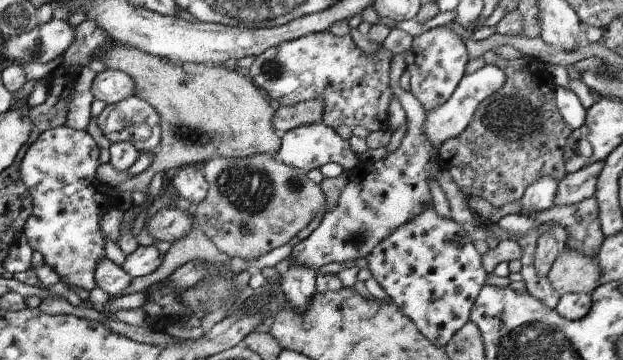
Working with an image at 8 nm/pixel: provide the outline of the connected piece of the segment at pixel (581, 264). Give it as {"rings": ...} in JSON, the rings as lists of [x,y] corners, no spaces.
{"rings":[[[572,249],[571,251],[561,250],[546,277],[560,295],[592,294],[599,286],[600,274],[595,258],[583,256]]]}

